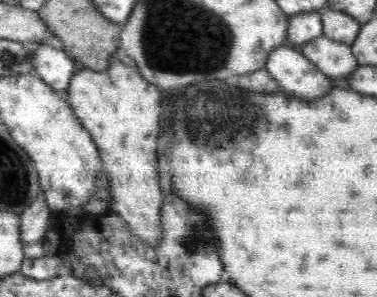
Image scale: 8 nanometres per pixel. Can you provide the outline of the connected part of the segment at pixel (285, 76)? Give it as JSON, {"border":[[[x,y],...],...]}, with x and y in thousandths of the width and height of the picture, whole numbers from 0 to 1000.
{"border":[[[735,158],[714,185],[700,232],[740,279],[745,306],[809,340],[851,330],[889,300],[883,266],[772,158]]]}

